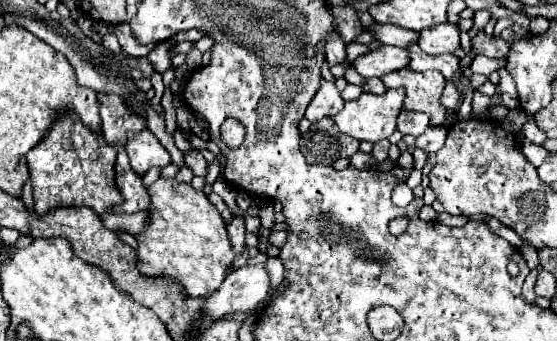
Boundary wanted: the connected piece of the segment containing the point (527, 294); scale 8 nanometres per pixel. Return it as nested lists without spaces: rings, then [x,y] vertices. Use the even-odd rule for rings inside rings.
[[[533,269],[529,275],[527,275],[527,279],[525,279],[525,285],[523,285],[523,297],[527,299],[527,301],[535,301],[535,279],[537,279],[537,275],[539,275],[539,271],[537,269]]]

